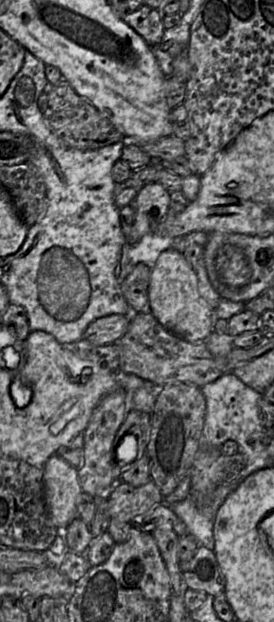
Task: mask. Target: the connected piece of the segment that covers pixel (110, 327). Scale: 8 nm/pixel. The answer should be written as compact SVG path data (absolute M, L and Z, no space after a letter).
M112 314L93 321L85 330L83 338L96 346L117 342L127 331L130 315Z

